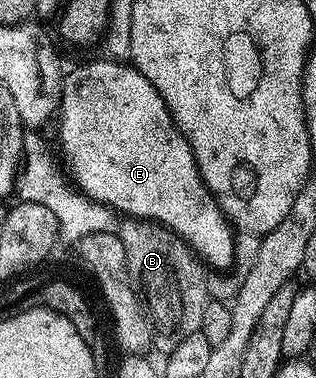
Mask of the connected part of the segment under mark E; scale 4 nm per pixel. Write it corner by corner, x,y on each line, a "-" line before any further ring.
115,58
103,59
80,64
64,77
58,121
60,142
68,155
71,179
86,195
98,203
107,204
117,213
159,222
171,228
209,265
230,262
234,256
234,229
216,205
212,192
204,185
194,154
172,121
166,102
162,102
158,90
154,90
154,86
150,86
150,82
146,82
144,75
131,63

